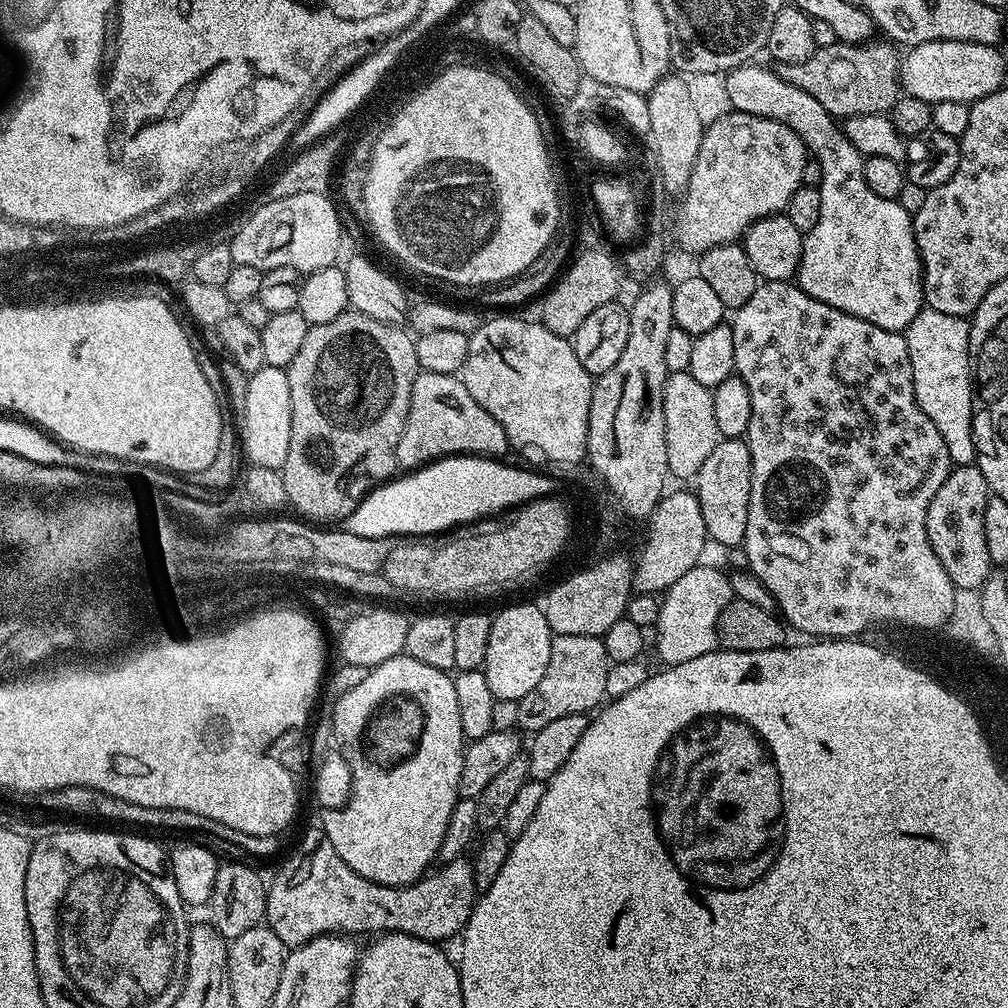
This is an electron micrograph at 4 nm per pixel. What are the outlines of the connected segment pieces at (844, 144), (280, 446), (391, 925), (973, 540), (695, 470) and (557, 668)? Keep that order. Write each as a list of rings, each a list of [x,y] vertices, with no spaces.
[[[757,62],[741,64],[733,68],[723,77],[724,92],[733,109],[746,114],[754,114],[758,118],[770,118],[774,122],[782,122],[782,126],[790,126],[804,140],[811,159],[822,166],[822,178],[818,185],[822,194],[822,214],[804,238],[804,249],[800,259],[798,286],[810,298],[818,298],[818,302],[826,302],[846,314],[854,314],[874,326],[887,332],[903,333],[904,329],[914,322],[914,318],[925,307],[924,302],[924,269],[920,266],[920,255],[916,249],[916,239],[912,229],[912,216],[899,205],[897,199],[881,198],[874,194],[870,186],[866,186],[865,157],[846,138],[843,127],[837,117],[832,116],[806,90],[798,90],[798,86],[790,86],[771,67],[763,68]]]
[[[269,364],[259,368],[247,377],[248,385],[244,388],[244,417],[238,423],[238,440],[242,445],[243,455],[249,465],[283,469],[286,462],[286,450],[290,450],[290,382],[288,373],[283,368]]]
[[[316,826],[297,842],[296,849],[285,858],[284,865],[276,872],[276,877],[270,880],[266,902],[266,924],[274,930],[274,934],[278,934],[278,938],[289,949],[297,948],[298,945],[319,936],[356,934],[352,932],[372,932],[371,934],[401,932],[414,938],[444,942],[440,940],[448,940],[451,936],[459,937],[463,933],[472,913],[472,905],[478,899],[472,863],[471,859],[461,858],[429,871],[415,884],[386,886],[370,878],[362,878],[362,874],[350,870],[350,866],[342,862],[338,850],[334,850],[334,842],[330,842],[323,827]]]
[[[961,464],[948,473],[946,482],[938,486],[938,494],[926,510],[926,534],[938,562],[942,562],[950,582],[956,589],[976,592],[993,575],[994,565],[990,549],[986,547],[986,506],[988,505],[988,483],[982,470],[975,464]]]
[[[674,372],[664,383],[664,401],[662,402],[664,421],[666,422],[666,458],[668,470],[673,477],[691,481],[702,470],[702,462],[710,458],[716,441],[721,439],[718,422],[714,418],[714,398],[712,389],[694,382],[687,372]]]
[[[586,634],[553,635],[546,674],[542,674],[538,686],[534,686],[530,694],[518,700],[516,728],[521,733],[533,734],[558,718],[570,714],[588,714],[599,709],[606,700],[604,691],[609,663],[606,646],[601,637]]]

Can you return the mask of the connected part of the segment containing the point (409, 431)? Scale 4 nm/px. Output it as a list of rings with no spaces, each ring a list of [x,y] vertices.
[[[425,371],[417,375],[406,426],[396,451],[396,462],[401,469],[415,470],[429,462],[457,454],[500,458],[509,448],[506,430],[502,430],[502,426],[498,426],[498,422],[494,422],[494,418],[486,414],[486,410],[482,410],[474,398],[470,398],[470,390],[466,390],[459,375],[447,376]]]

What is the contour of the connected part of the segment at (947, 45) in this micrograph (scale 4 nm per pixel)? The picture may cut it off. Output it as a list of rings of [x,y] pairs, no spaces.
[[[935,40],[934,42],[922,42],[921,44],[911,45],[907,49],[906,55],[900,61],[900,86],[905,96],[913,96],[914,98],[922,98],[922,102],[933,105],[938,102],[962,102],[971,105],[973,100],[981,100],[986,98],[986,94],[994,94],[999,88],[1005,87],[1004,80],[1004,56],[1000,53],[999,47],[990,44],[979,44],[978,42],[970,42],[969,40]]]

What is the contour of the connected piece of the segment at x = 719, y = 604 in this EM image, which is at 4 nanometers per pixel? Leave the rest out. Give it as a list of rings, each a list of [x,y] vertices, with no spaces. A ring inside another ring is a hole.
[[[704,567],[686,570],[686,574],[682,574],[682,578],[678,578],[678,582],[663,593],[654,635],[656,652],[665,660],[665,665],[690,662],[690,658],[702,658],[702,654],[717,651],[718,614],[722,614],[722,610],[734,599],[732,581],[718,569]]]

